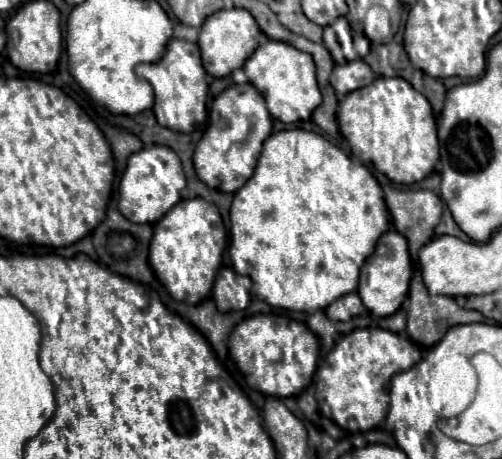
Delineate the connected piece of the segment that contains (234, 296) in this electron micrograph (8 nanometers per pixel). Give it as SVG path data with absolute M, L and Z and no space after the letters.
M228 266L220 268L212 290L218 310L220 312L244 310L250 302L250 286L252 282L248 276L240 276L234 268Z

